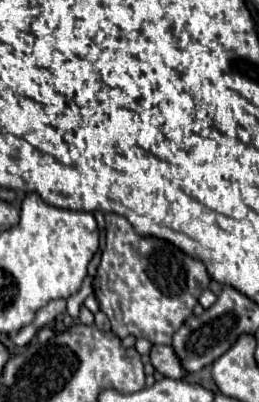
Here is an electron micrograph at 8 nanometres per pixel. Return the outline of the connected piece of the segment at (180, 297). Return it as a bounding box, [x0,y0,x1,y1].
[94,215,210,345]

